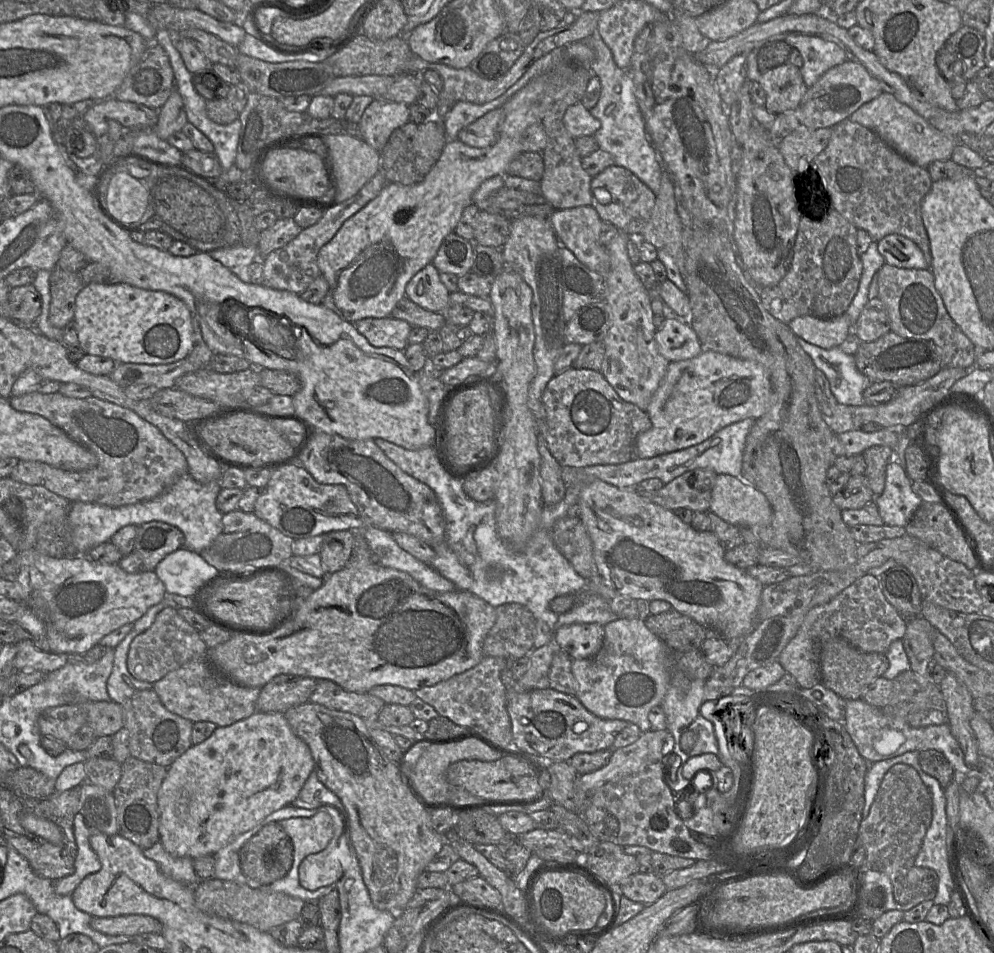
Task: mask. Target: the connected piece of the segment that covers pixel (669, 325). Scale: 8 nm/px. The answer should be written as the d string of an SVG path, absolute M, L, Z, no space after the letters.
M665 319L655 334L659 353L669 362L688 360L702 351L700 340L689 323Z

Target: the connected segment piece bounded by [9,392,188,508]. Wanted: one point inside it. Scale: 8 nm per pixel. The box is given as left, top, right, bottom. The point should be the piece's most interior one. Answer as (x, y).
(136, 462)

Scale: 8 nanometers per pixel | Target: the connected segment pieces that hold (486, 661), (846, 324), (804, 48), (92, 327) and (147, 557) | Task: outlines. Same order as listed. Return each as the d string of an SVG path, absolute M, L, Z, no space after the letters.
M484 657L476 666L461 674L416 690L416 696L431 705L439 716L469 729L470 734L485 739L505 752L515 751L507 710L507 690L501 680L502 671L506 666L511 666L511 661L503 657Z
M846 312L833 318L799 316L788 325L796 336L823 349L840 346L853 331L853 324Z
M792 33L784 41L800 52L803 59L800 71L808 88L825 72L847 61L846 53L840 46L818 36Z
M125 283L84 285L75 299L73 322L77 327L79 345L86 354L110 358L117 364L168 364L186 358L193 346L191 312L183 301L163 291Z
M151 521L139 526L133 552L141 558L146 571L155 571L167 555L184 547L184 541L184 534L177 527Z

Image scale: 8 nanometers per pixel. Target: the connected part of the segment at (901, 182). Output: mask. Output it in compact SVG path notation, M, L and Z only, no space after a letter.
M850 118L832 128L828 145L810 166L811 174L807 174L804 185L806 192L823 189L830 200L829 206L857 229L865 230L873 242L889 234L909 238L921 249L928 266L931 265L930 242L921 214L922 200L933 183L926 168L901 156L874 132Z

